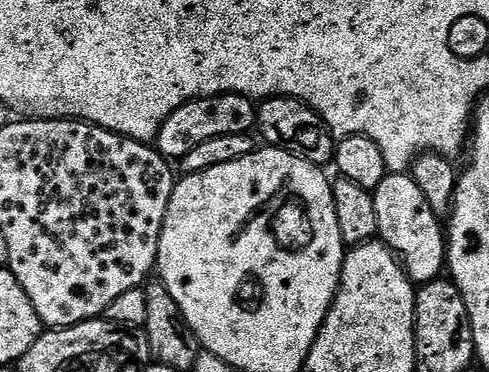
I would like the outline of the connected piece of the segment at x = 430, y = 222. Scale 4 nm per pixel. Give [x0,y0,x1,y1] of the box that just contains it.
[372,173,447,283]

